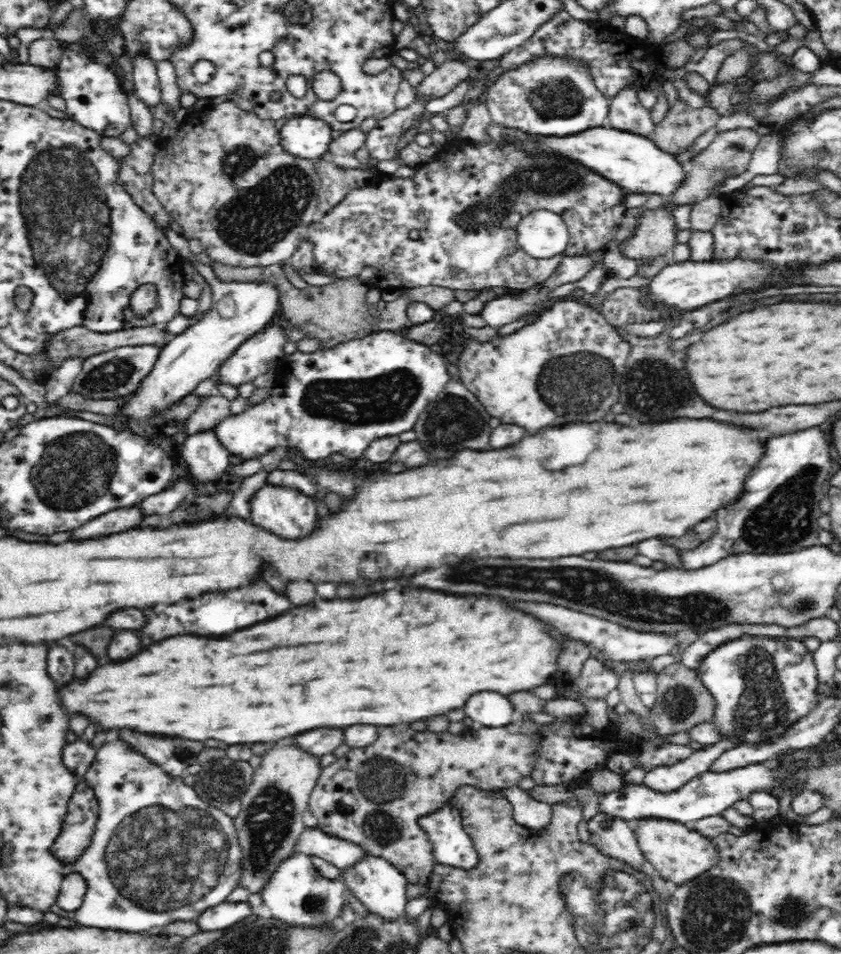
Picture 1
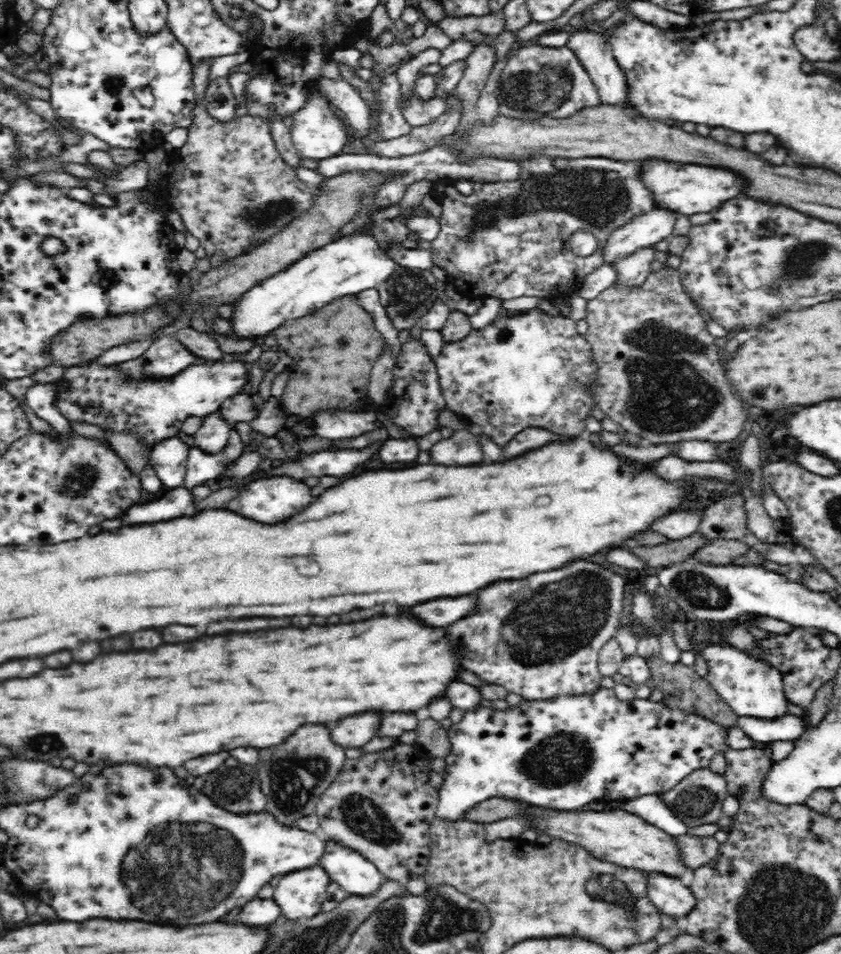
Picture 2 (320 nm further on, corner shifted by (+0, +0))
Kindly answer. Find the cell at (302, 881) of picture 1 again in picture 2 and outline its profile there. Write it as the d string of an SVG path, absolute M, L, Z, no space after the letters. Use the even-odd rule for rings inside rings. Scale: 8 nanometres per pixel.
M322 865L292 871L282 875L272 899L286 918L309 919L320 913L322 904L330 899L327 894L330 881L328 871Z

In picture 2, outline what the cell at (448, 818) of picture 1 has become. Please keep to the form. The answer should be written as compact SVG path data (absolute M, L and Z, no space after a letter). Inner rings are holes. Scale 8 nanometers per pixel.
M601 687L593 695L588 696L558 696L554 700L546 701L522 699L518 706L506 710L480 706L465 712L460 722L452 723L448 730L448 736L451 748L450 753L445 757L446 767L442 773L443 783L438 788L439 797L436 811L437 818L447 823L457 823L459 820L465 819L466 812L469 812L475 804L495 796L522 800L536 807L568 811L583 810L586 805L593 801L622 801L648 793L668 792L697 768L708 767L714 754L724 753L728 748L728 746L725 746L725 727L721 724L716 724L695 714L684 714L679 710L670 710L659 702L650 699L636 698L632 702L622 702L616 698L613 689L605 687Z

